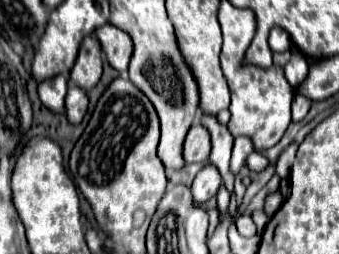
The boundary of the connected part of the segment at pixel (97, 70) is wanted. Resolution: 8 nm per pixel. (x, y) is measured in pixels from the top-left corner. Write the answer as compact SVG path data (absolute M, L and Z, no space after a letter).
M89 35L83 39L77 61L73 65L71 71L71 81L75 81L81 89L89 91L93 89L103 73L103 57L101 57L101 45L97 41L97 37Z

